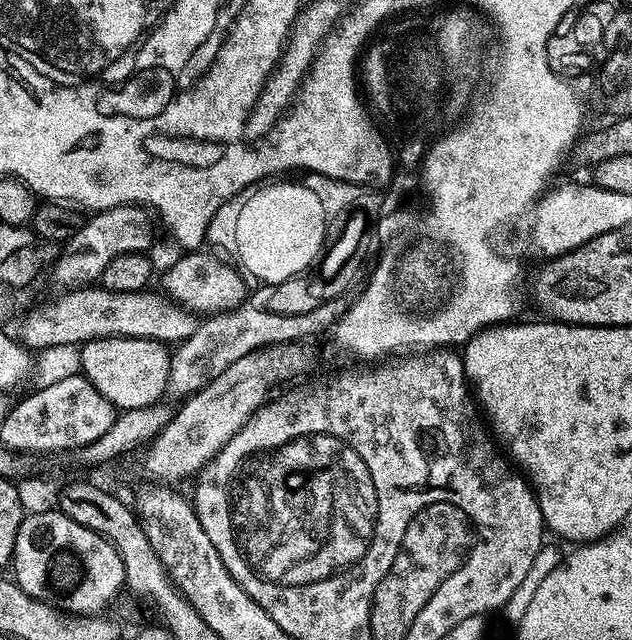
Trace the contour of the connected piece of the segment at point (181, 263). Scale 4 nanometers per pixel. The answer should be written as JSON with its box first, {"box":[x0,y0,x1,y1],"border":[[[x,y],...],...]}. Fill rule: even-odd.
{"box":[161,250,248,316],"border":[[[193,250],[177,259],[161,276],[162,293],[174,304],[199,316],[231,311],[246,303],[248,296],[244,275],[224,259],[221,261],[204,252]]]}

